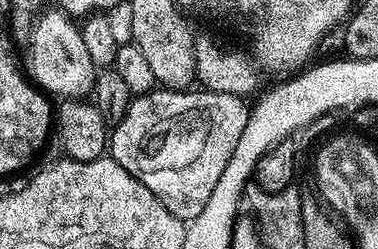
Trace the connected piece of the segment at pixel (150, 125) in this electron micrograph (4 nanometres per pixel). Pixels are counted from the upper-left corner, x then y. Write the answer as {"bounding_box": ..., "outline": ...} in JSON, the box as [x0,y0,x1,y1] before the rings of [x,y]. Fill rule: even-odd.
{"bounding_box":[110,89,249,221],"outline":[[[153,89],[135,96],[126,117],[111,128],[110,157],[126,173],[142,181],[174,217],[191,221],[202,213],[230,162],[242,129],[246,129],[249,110],[241,96],[230,93]]]}

